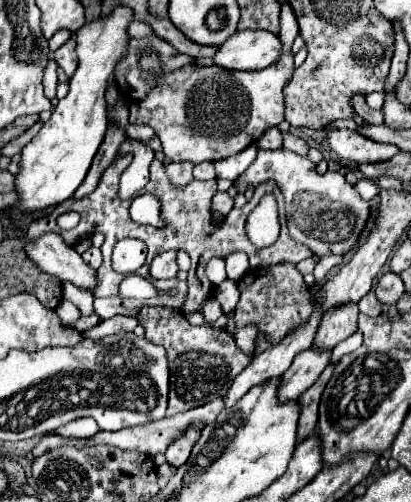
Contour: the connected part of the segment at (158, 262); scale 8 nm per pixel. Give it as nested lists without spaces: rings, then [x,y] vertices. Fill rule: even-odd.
[[[163,252],[157,254],[151,262],[151,270],[149,270],[151,278],[161,280],[161,278],[173,278],[177,274],[177,262],[175,262],[175,252]]]

